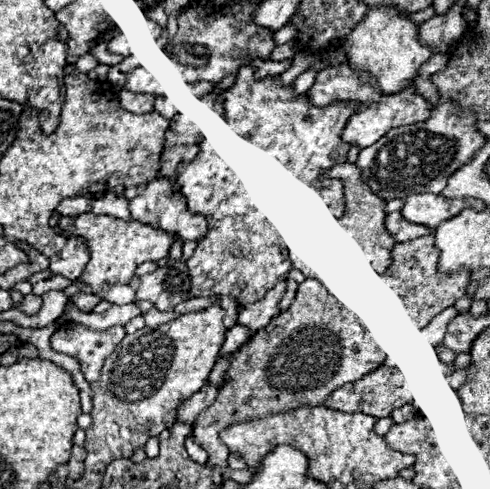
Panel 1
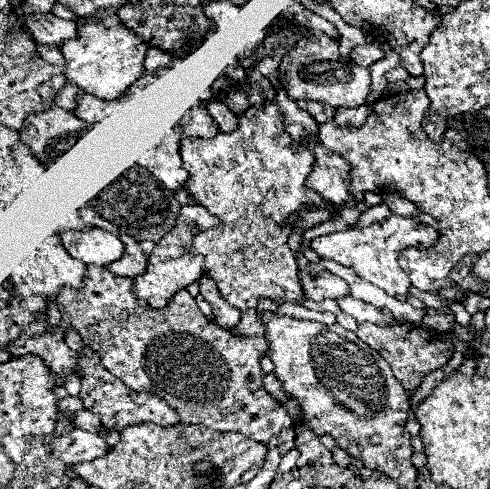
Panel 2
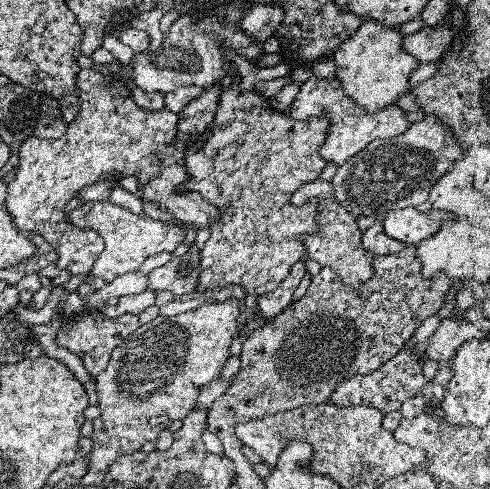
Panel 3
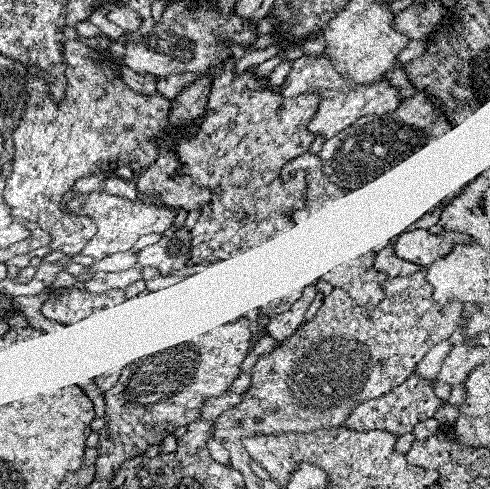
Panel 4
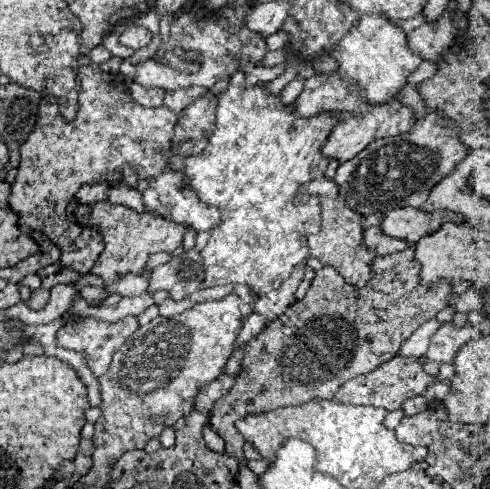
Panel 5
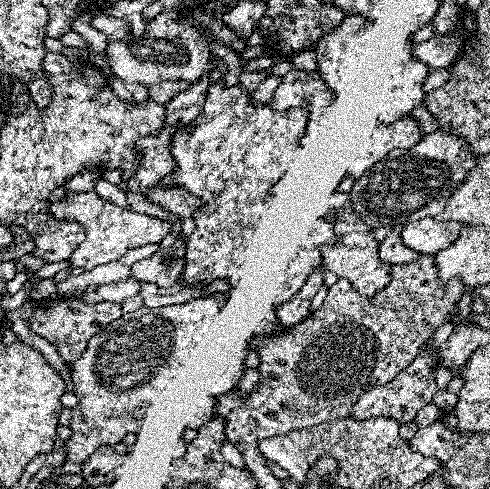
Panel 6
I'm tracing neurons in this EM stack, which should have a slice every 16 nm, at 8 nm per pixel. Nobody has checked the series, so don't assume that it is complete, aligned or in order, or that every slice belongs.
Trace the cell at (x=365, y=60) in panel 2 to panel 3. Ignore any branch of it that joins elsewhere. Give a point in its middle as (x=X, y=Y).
(x=137, y=39)

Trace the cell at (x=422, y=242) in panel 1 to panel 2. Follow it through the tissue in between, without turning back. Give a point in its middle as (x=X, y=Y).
(x=207, y=377)

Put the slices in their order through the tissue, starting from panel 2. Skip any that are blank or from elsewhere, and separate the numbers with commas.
2, 6, 3, 4, 5, 1

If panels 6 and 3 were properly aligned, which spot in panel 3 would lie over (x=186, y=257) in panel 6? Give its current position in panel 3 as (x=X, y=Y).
(x=200, y=265)

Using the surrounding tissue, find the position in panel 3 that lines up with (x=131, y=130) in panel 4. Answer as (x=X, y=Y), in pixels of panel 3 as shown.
(x=137, y=142)

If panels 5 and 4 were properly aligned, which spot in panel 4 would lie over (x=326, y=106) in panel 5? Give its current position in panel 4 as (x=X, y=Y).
(x=315, y=84)

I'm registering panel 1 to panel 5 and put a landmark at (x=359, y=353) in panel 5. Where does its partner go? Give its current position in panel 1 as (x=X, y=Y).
(x=346, y=362)

